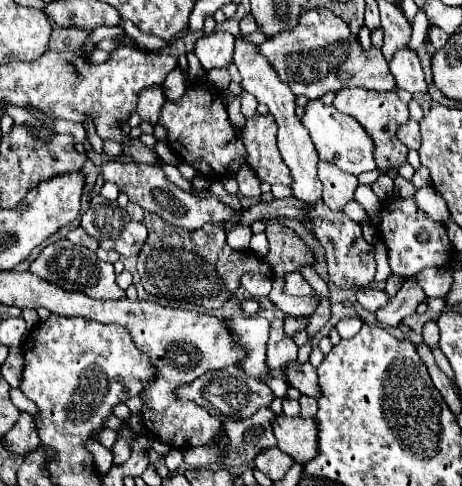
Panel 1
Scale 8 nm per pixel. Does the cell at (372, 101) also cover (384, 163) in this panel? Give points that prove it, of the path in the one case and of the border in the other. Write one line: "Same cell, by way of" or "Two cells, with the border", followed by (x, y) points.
Same cell, by way of (376, 133)

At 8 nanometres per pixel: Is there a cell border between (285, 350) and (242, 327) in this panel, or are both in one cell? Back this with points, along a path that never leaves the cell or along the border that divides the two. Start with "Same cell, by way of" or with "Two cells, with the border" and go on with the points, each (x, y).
Two cells, with the border (270, 322), (270, 337), (267, 343), (265, 363), (266, 366), (269, 368), (271, 374), (273, 374)

